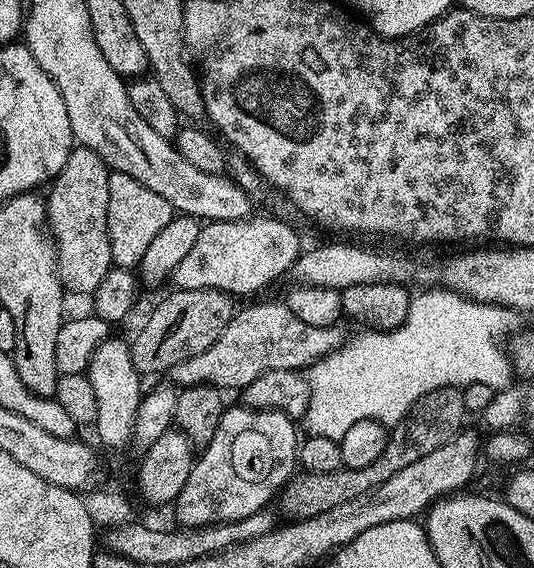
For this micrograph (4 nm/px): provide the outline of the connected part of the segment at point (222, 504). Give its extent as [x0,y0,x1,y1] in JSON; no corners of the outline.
[174,405,298,527]

